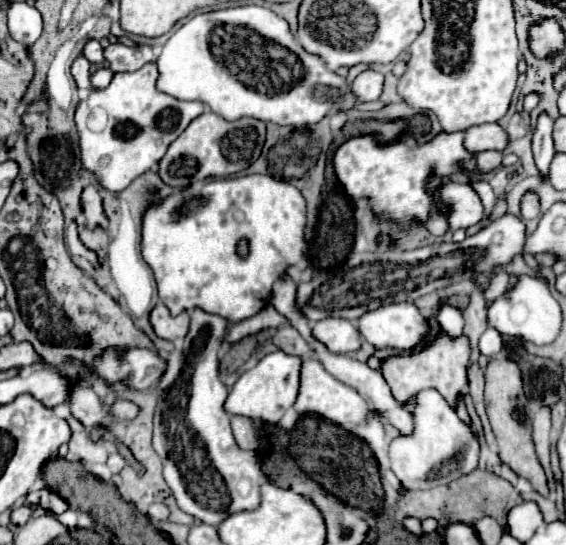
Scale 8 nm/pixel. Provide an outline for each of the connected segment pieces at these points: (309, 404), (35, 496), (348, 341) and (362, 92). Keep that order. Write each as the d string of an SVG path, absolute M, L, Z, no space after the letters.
M304 359L302 361L302 371L300 371L300 393L294 403L294 409L300 415L322 415L324 419L336 423L336 425L346 425L346 423L366 423L368 421L368 411L370 403L362 399L352 387L344 385L342 381L334 379L318 359Z
M40 489L40 491L32 491L26 495L26 503L28 505L40 505L46 511L52 511L54 515L60 515L68 509L68 503L54 491L50 489Z
M322 319L312 325L312 335L318 339L330 353L346 355L354 353L360 347L360 333L356 325L348 319Z
M366 69L354 79L352 91L360 101L378 101L380 93L382 93L382 83L384 83L382 73L378 73L374 69Z

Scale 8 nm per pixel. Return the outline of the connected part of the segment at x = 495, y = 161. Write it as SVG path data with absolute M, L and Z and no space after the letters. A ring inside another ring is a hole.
M482 151L482 153L478 153L476 163L478 163L478 171L480 171L480 173L494 171L494 169L498 169L500 163L502 163L502 153L500 153L500 151Z

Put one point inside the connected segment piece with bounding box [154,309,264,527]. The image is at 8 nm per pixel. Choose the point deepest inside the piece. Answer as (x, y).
(212, 478)

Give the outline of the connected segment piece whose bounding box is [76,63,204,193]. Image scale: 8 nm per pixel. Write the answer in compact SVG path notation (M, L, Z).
M152 63L132 73L114 73L108 87L92 89L90 97L76 107L82 165L98 175L102 187L114 193L156 165L188 123L204 113L204 105L198 101L180 101L160 93L156 81L158 67Z

